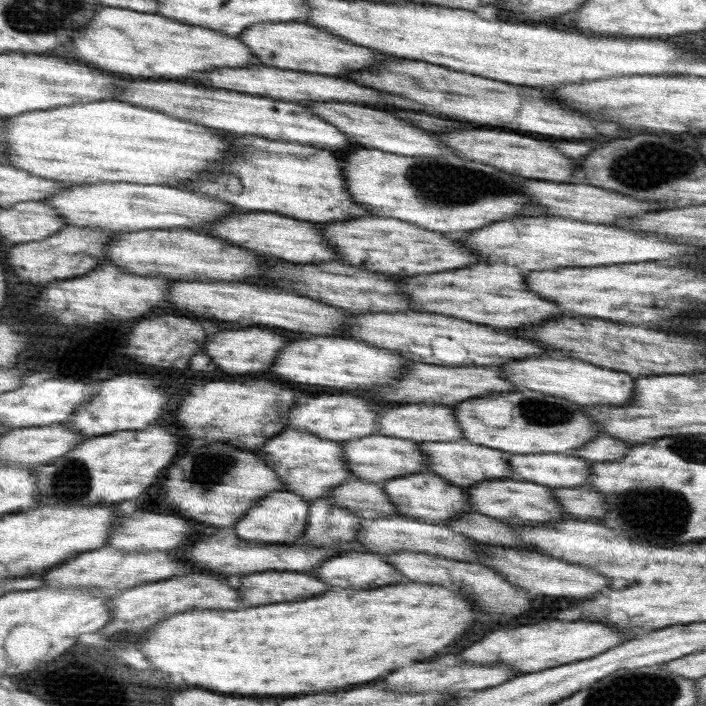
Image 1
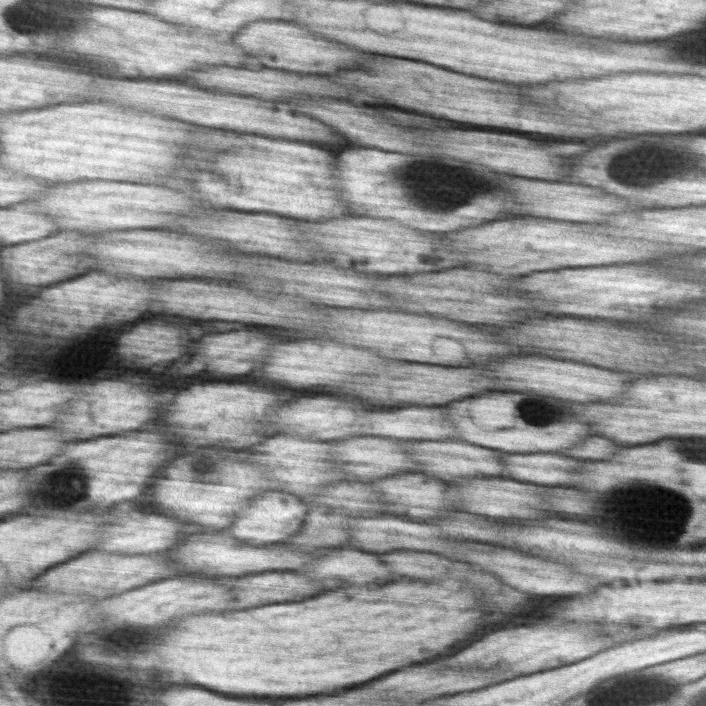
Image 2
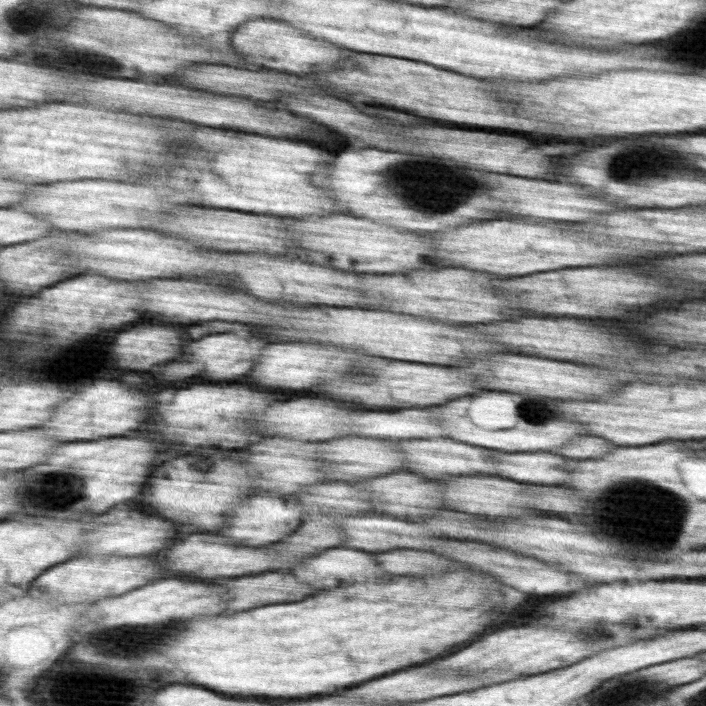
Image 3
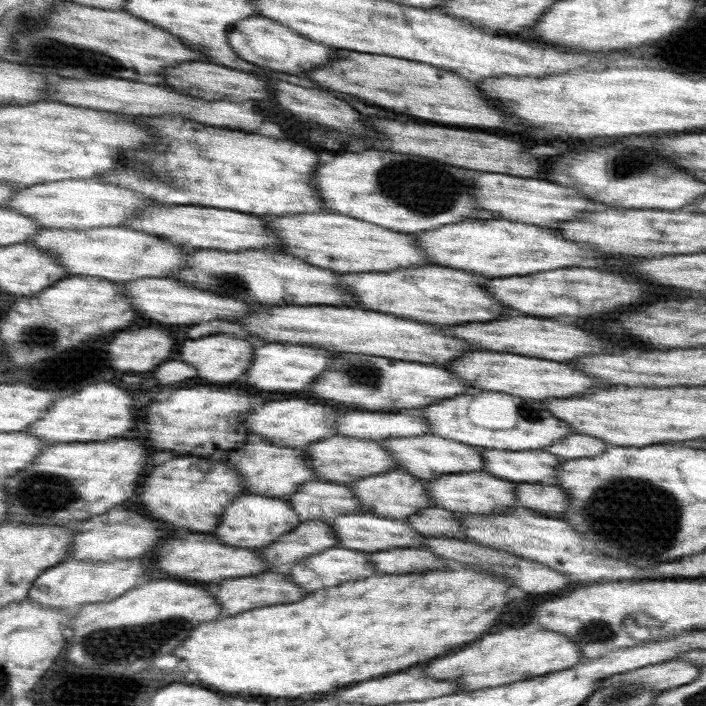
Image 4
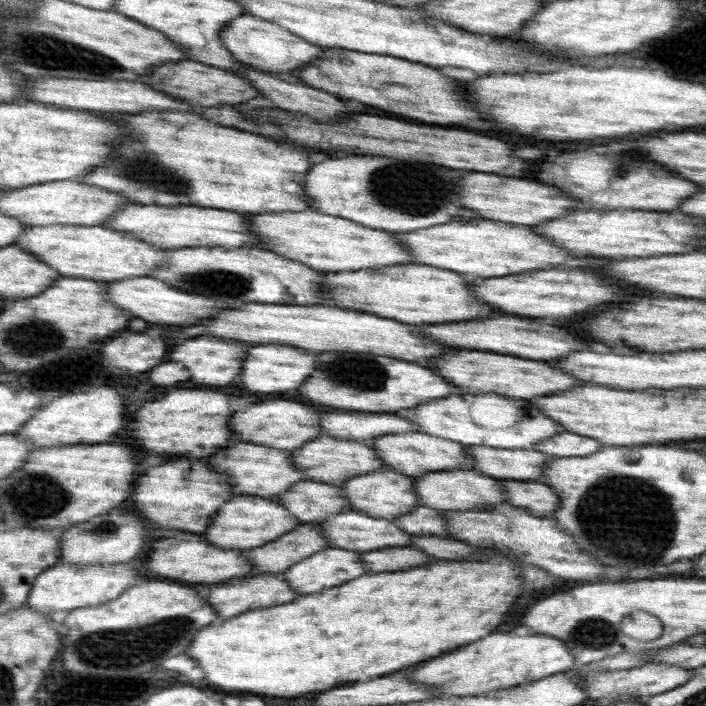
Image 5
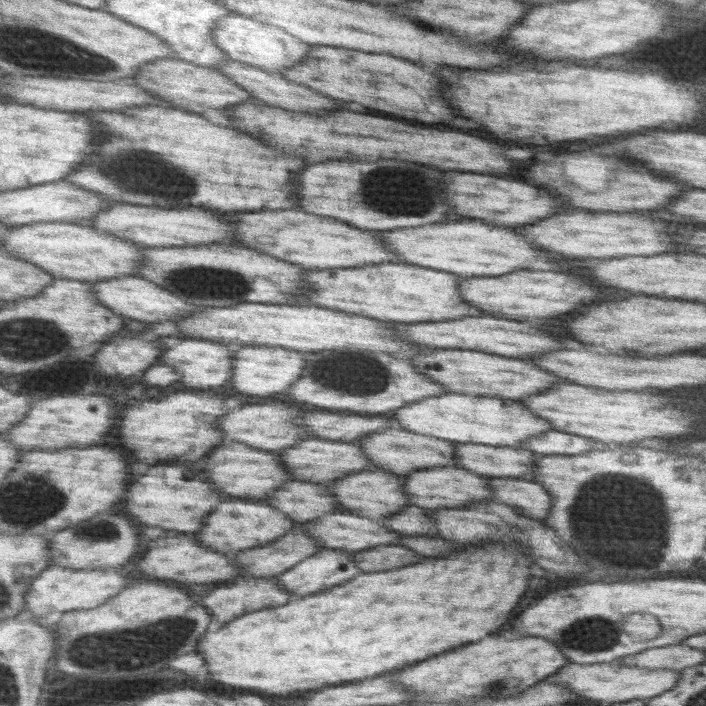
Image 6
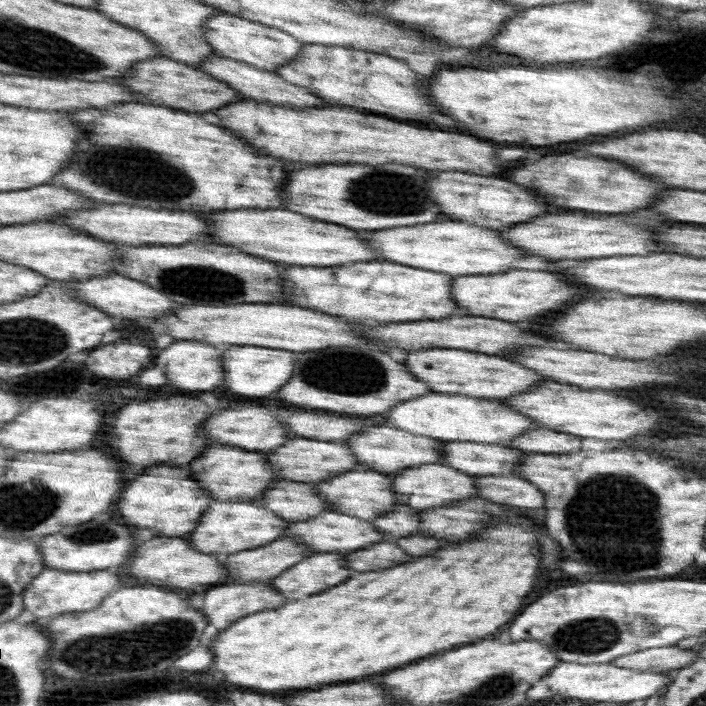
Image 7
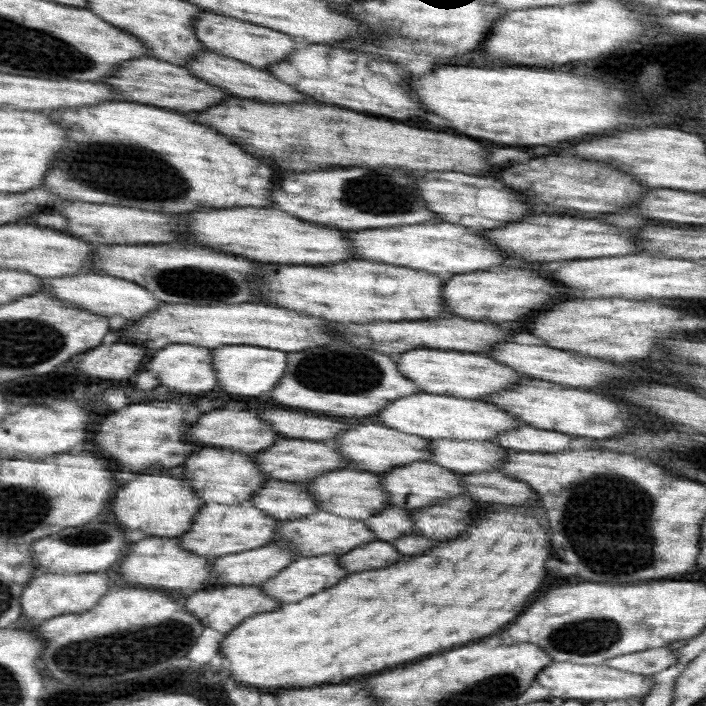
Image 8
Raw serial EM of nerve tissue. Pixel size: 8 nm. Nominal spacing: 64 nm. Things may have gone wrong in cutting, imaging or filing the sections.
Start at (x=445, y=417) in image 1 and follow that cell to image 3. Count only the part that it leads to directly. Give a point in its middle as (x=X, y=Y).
(x=407, y=424)

